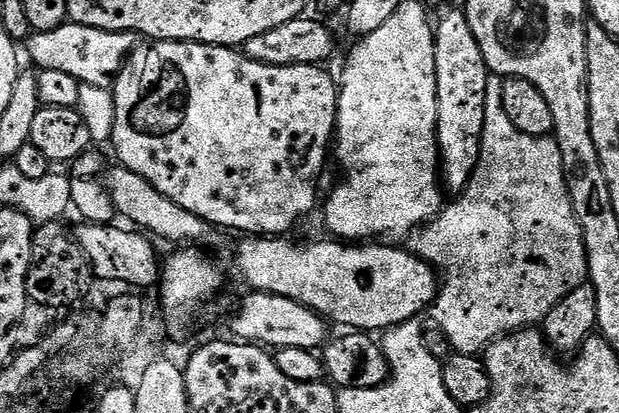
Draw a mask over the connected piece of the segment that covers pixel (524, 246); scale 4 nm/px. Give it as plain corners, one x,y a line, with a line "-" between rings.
489,73
486,84
486,124
480,137
480,159
476,165
476,171
472,174
472,179
468,181
467,188
461,190
458,196
453,197
432,221
413,230
406,239
407,249
418,255
422,261
427,262
437,275
442,276
442,285
435,296
430,314
432,312
433,316
440,321
445,336
452,338
453,344
456,345
453,347
469,348
474,352
479,351
485,345
486,340
495,340
501,334
512,334
516,330
522,330
525,327
532,328
543,323
545,316
550,312
550,308
554,308
554,304
558,304
558,300
562,296
566,296
575,286
581,285
588,277
588,261
582,240
582,228
578,224
570,200
570,192
562,164
562,152
558,148
555,137
526,136
526,132
518,132
518,128
514,128
514,124
510,124
510,116
506,116
506,112
502,108
503,87
504,79
499,74

